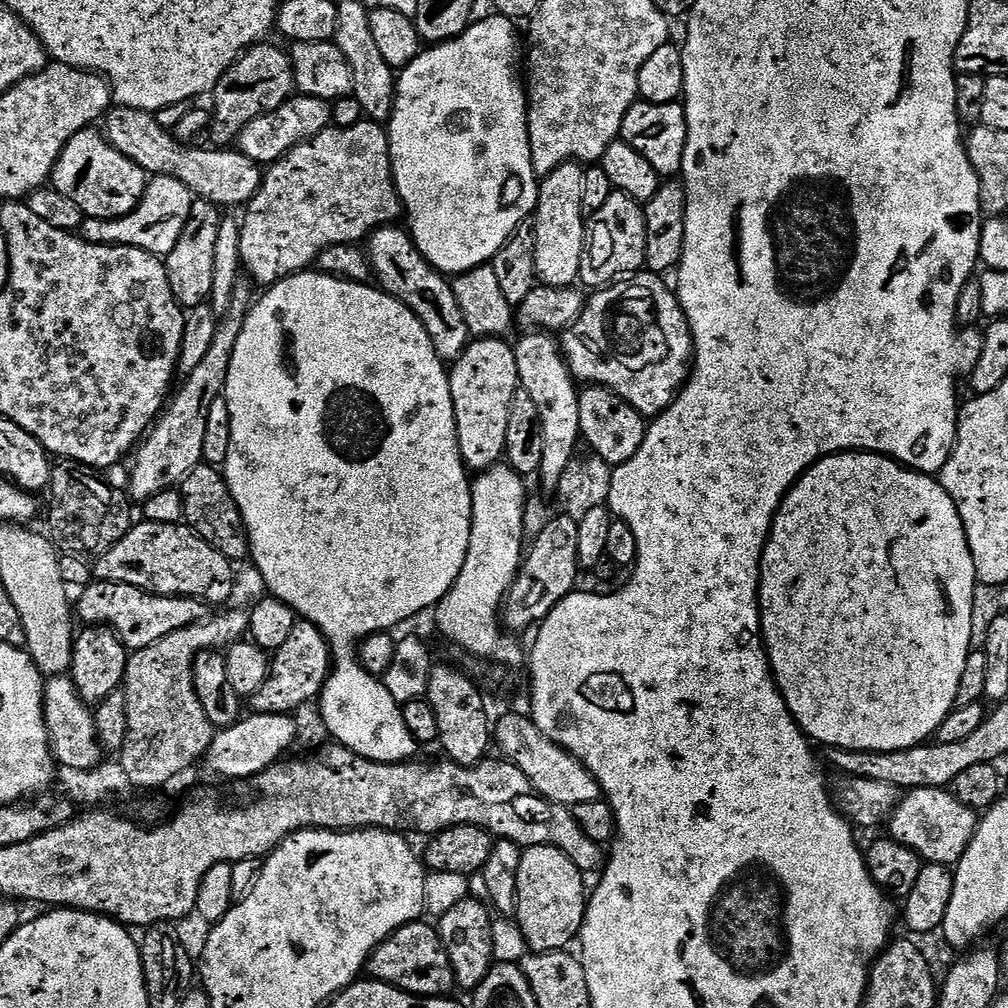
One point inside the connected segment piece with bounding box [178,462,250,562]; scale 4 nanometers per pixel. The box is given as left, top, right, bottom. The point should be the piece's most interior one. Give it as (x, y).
(209, 509)

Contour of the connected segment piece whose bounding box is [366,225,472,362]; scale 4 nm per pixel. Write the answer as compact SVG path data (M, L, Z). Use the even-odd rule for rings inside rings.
M397 225L377 228L368 238L366 255L371 271L375 272L381 291L402 302L426 327L441 360L454 362L468 347L472 335L454 297L451 281L418 251L411 235L399 228Z

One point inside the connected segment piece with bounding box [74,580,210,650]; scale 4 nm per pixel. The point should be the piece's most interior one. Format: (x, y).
(140, 618)

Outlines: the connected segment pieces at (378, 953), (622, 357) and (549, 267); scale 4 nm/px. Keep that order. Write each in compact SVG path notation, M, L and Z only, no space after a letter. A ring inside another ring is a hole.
M424 920L412 921L404 927L400 927L394 935L388 936L375 951L366 965L367 973L379 982L393 985L413 996L438 996L449 995L452 988L455 989L455 974L449 962L449 956L445 952L444 943L441 942L439 931L425 923Z
M641 271L631 279L624 278L608 288L612 292L620 292L616 300L608 300L604 304L604 372L648 372L648 368L656 368L656 364L664 364L668 360L668 352L679 348L692 347L692 331L688 319L680 305L680 299L675 294L669 295L670 288L663 284L663 275ZM668 292L668 304L664 304L664 295Z
M569 162L558 166L539 181L540 200L534 213L536 275L541 285L570 288L580 279L586 213L582 206L585 165Z

